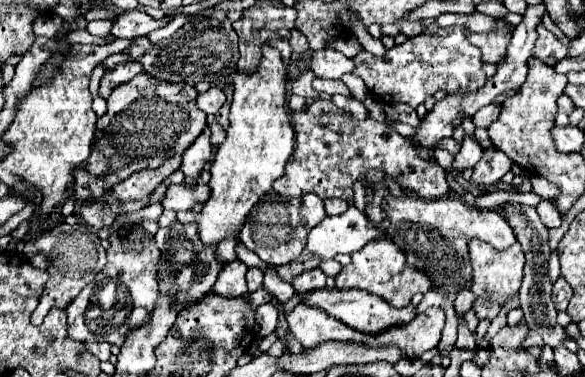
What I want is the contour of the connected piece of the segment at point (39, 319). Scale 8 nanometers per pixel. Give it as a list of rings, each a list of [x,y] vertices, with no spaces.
[[[78,222],[74,226],[70,226],[70,224],[54,226],[50,232],[42,234],[34,244],[36,244],[38,252],[44,252],[48,256],[48,274],[50,274],[44,294],[40,298],[40,304],[32,314],[34,326],[40,326],[46,318],[48,310],[66,308],[70,298],[74,298],[86,284],[90,284],[94,280],[94,276],[106,264],[106,252],[102,248],[100,240],[96,238],[96,234],[82,222]]]

